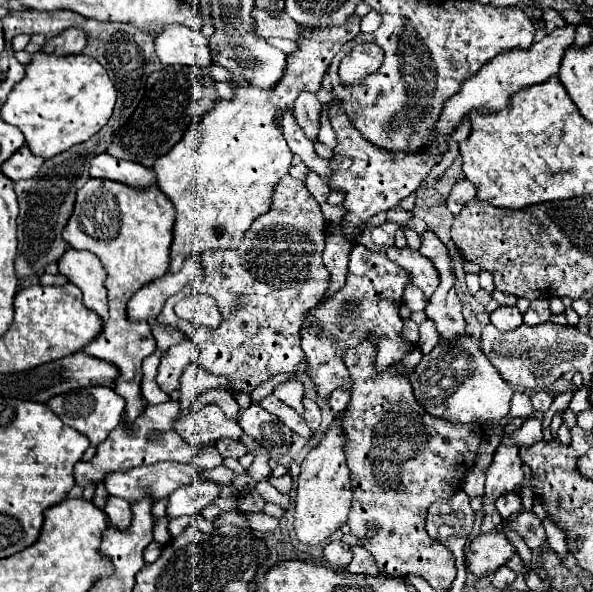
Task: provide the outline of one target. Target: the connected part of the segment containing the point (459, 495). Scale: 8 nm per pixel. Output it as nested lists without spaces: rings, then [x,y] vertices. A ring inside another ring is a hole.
[[[456,491],[456,495],[448,501],[436,501],[428,507],[426,529],[432,539],[450,547],[456,559],[462,563],[464,545],[472,531],[474,511],[470,507],[470,497],[464,491]]]

